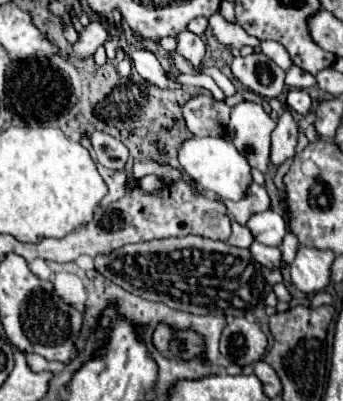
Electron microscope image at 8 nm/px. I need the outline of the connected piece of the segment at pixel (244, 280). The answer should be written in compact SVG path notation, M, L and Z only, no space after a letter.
M203 236L127 244L115 252L95 256L93 262L97 272L127 292L189 314L223 312L225 316L249 316L265 302L273 286L281 282L281 272L261 266L247 248L229 246L227 242L207 240Z

